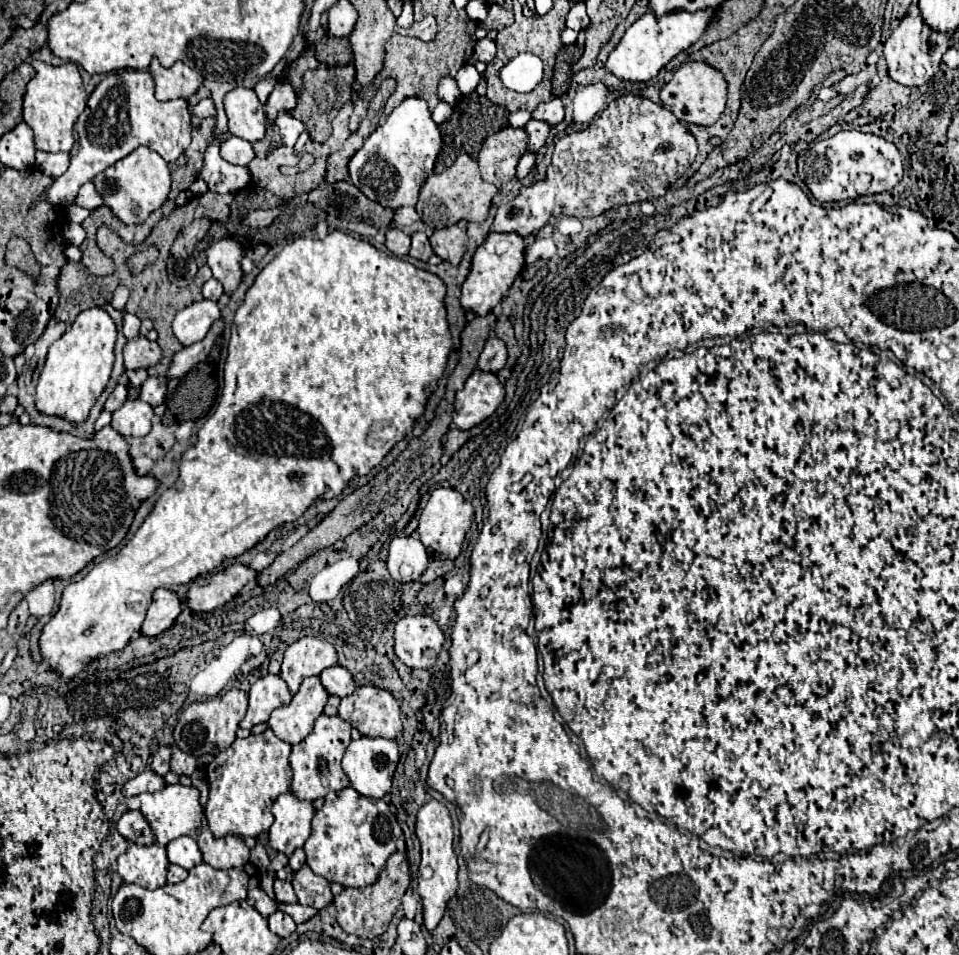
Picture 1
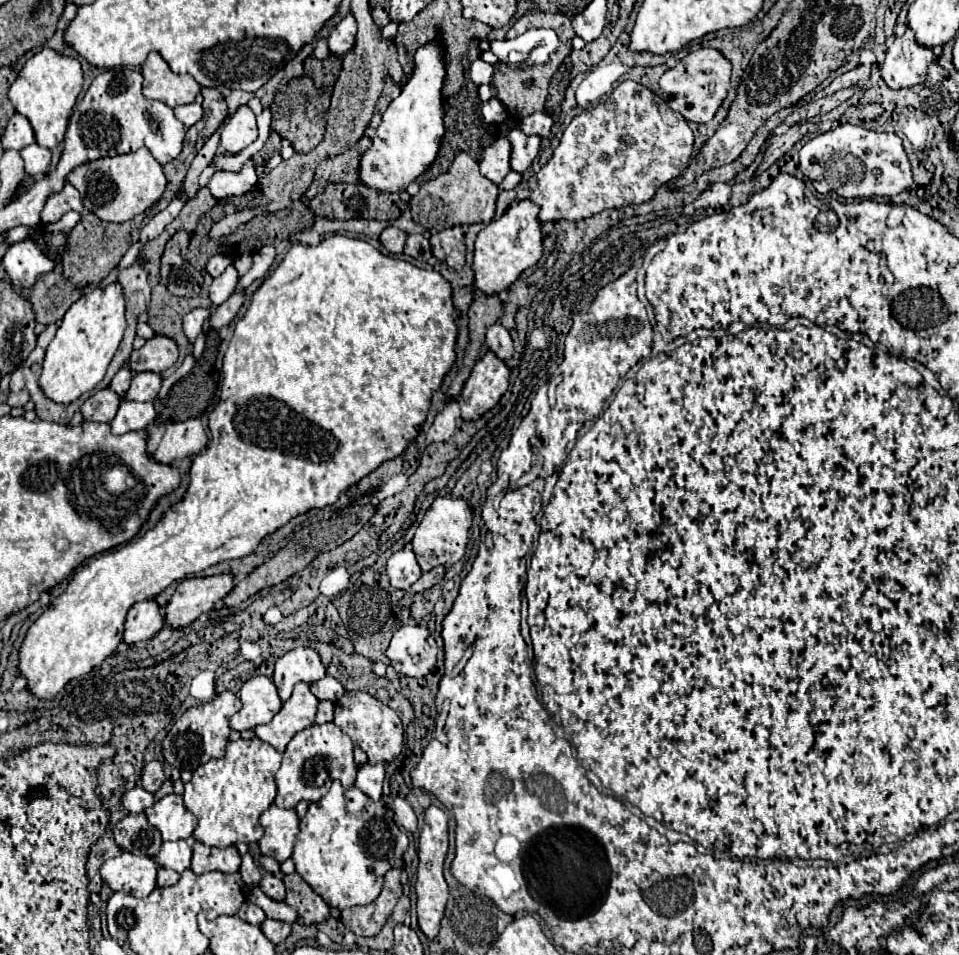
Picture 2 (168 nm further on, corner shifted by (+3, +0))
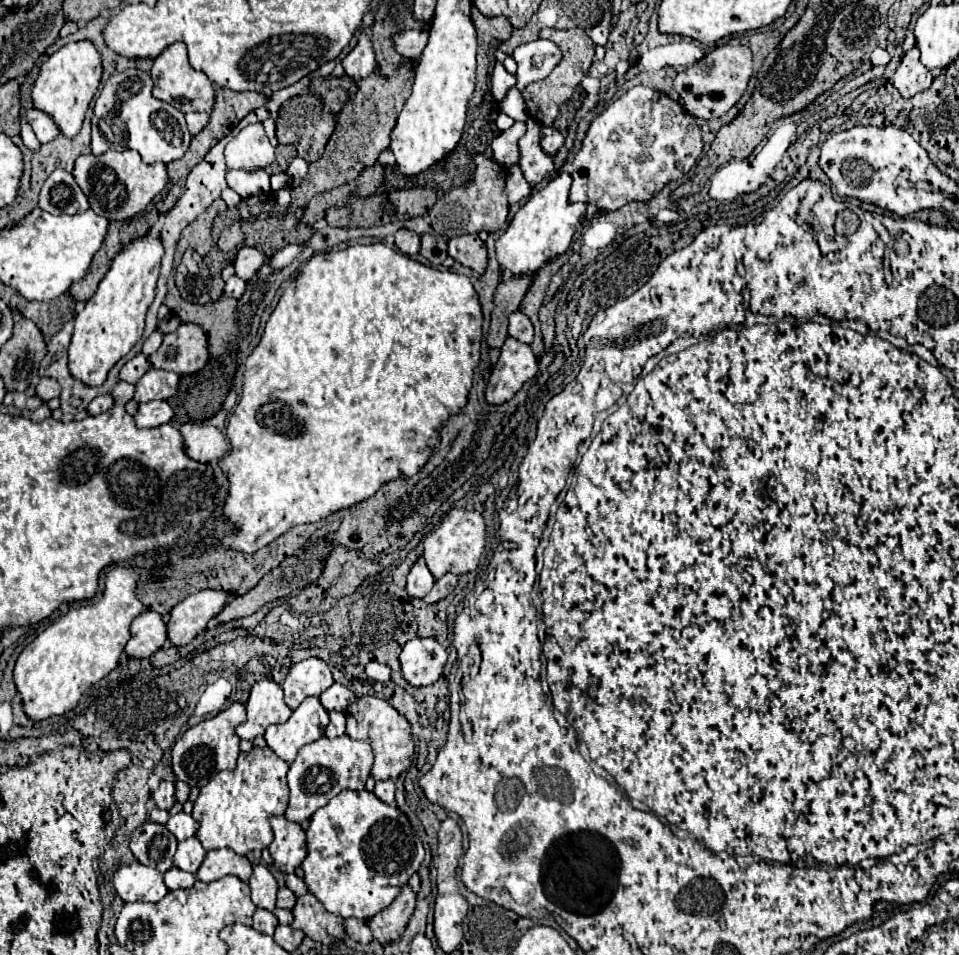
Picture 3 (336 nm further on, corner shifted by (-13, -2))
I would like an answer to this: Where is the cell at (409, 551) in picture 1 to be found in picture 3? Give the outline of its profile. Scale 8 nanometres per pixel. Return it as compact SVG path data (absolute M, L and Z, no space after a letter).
M420 557L414 567L410 569L408 573L408 585L406 585L406 591L410 597L418 597L422 599L434 585L434 579L432 579L432 573L428 573L428 567L426 567L426 561Z

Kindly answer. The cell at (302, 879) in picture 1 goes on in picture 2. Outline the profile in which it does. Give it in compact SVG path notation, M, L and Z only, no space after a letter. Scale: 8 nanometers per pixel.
M284 875L284 885L286 885L286 903L298 911L300 921L304 925L316 925L324 919L330 917L328 905L324 903L324 899L298 875Z

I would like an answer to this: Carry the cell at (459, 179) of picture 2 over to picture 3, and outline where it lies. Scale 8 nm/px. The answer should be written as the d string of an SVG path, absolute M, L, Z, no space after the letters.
M484 155L476 157L476 177L466 187L454 187L444 197L436 201L436 205L430 209L430 225L432 229L446 237L460 237L466 233L494 233L504 231L508 227L508 199L504 193L504 181L506 181L506 169L498 165L494 159L488 159Z

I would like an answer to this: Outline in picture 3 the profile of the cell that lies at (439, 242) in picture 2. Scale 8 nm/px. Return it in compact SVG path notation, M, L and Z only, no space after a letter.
M462 235L448 241L448 255L454 261L460 261L464 267L474 269L476 273L484 273L488 265L486 245L480 241L478 235Z

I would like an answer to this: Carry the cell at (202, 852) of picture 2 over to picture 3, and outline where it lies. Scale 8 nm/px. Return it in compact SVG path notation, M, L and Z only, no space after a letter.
M216 849L208 851L196 875L200 881L206 883L222 879L226 875L236 875L238 879L248 881L252 875L252 865L248 863L246 857L236 857L236 853L232 853L230 849Z

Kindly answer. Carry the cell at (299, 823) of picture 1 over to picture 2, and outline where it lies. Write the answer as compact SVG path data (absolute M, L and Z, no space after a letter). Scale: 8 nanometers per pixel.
M272 805L262 813L260 825L264 827L264 835L258 841L262 855L274 857L278 863L286 861L292 855L292 847L300 831L298 813L294 809Z

